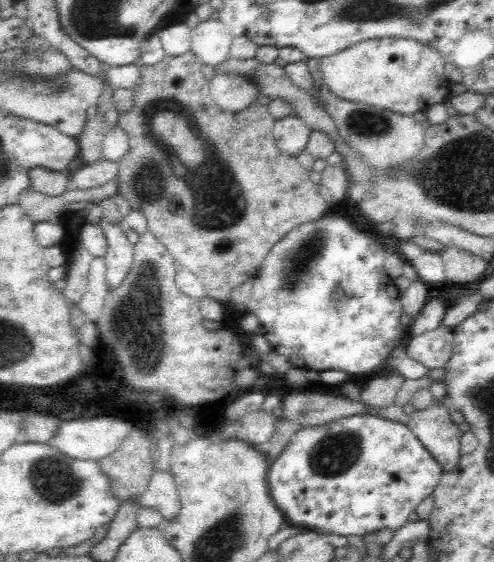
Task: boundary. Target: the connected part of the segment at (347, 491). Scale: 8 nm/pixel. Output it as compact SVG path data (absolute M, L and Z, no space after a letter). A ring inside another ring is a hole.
M358 415L296 432L281 454L269 464L267 482L270 495L284 513L287 524L304 525L340 536L362 536L384 527L396 532L406 524L422 499L433 493L442 474L440 464L406 424Z

